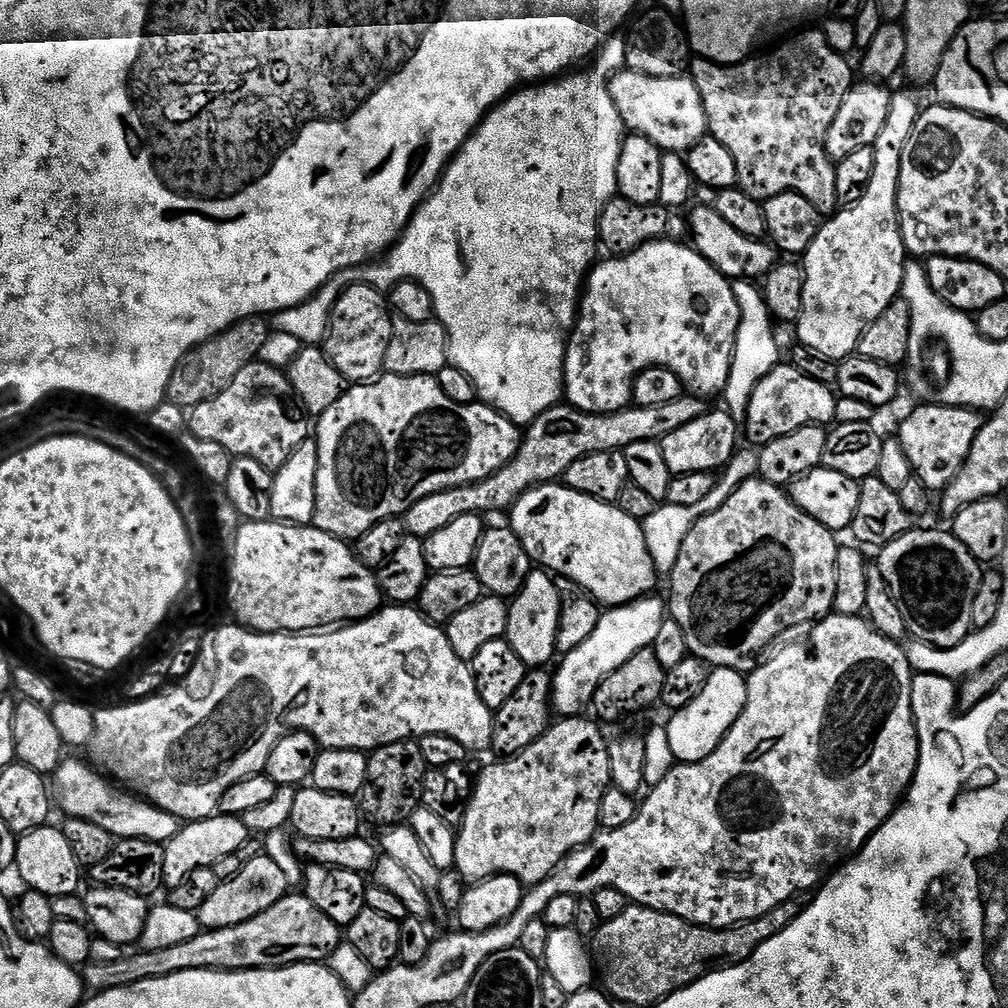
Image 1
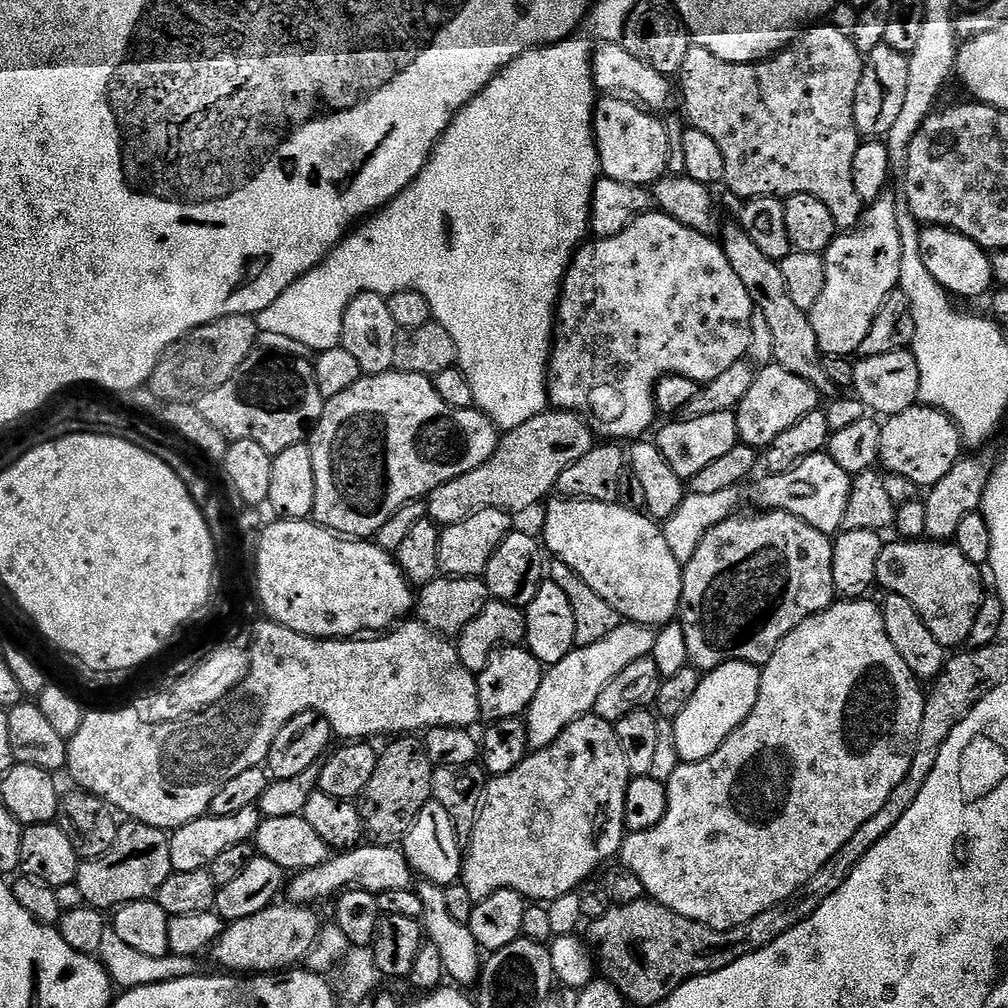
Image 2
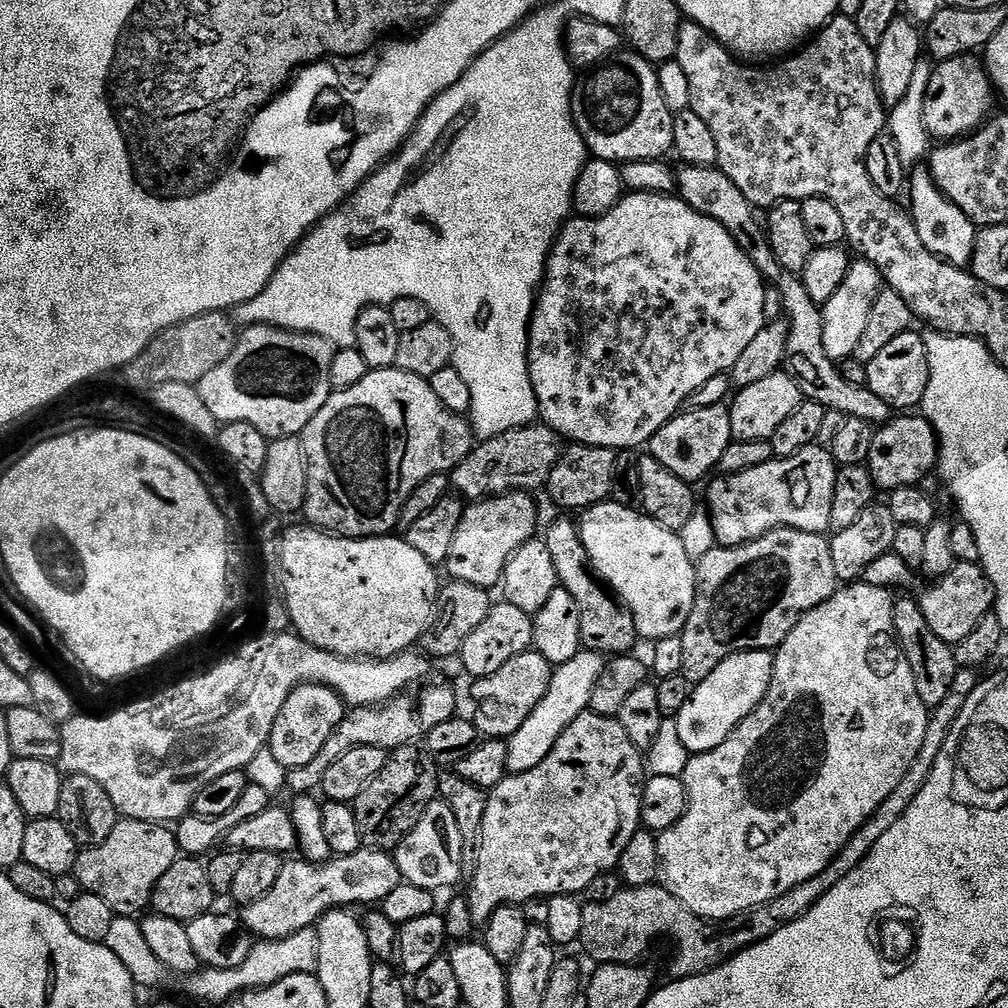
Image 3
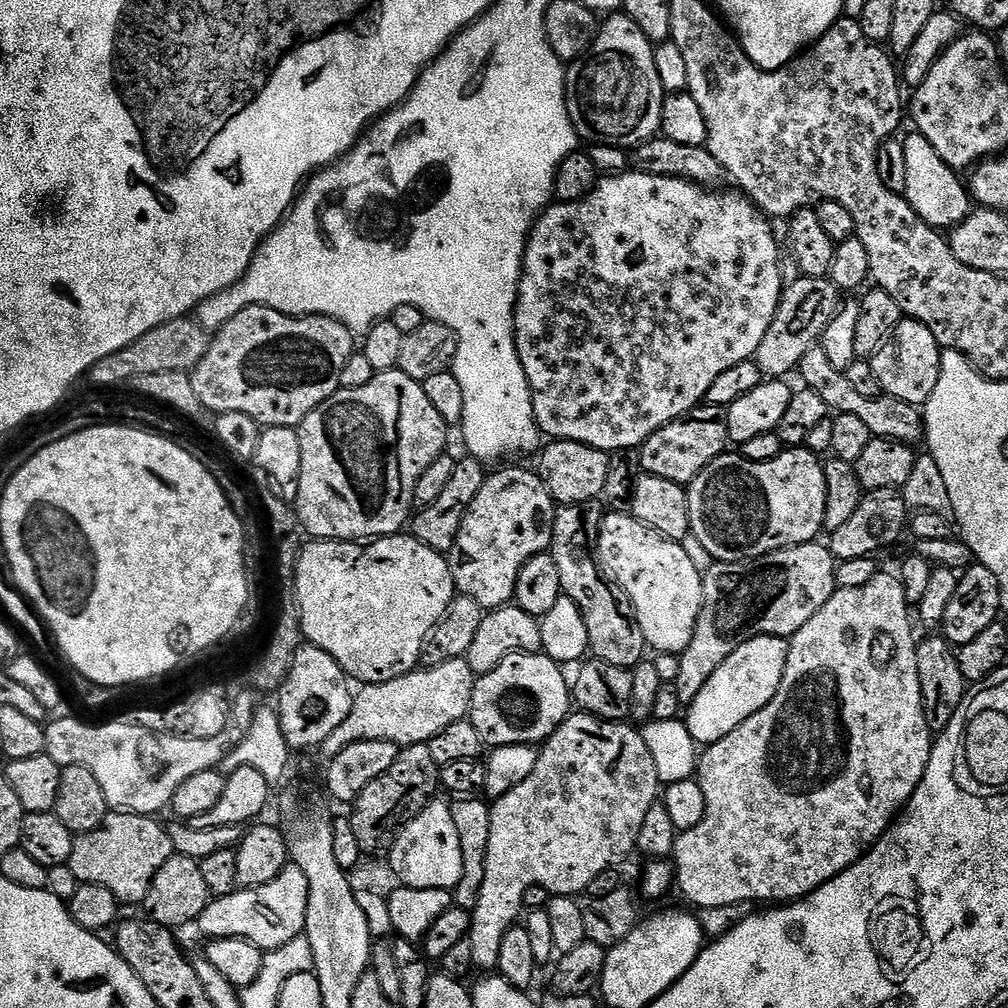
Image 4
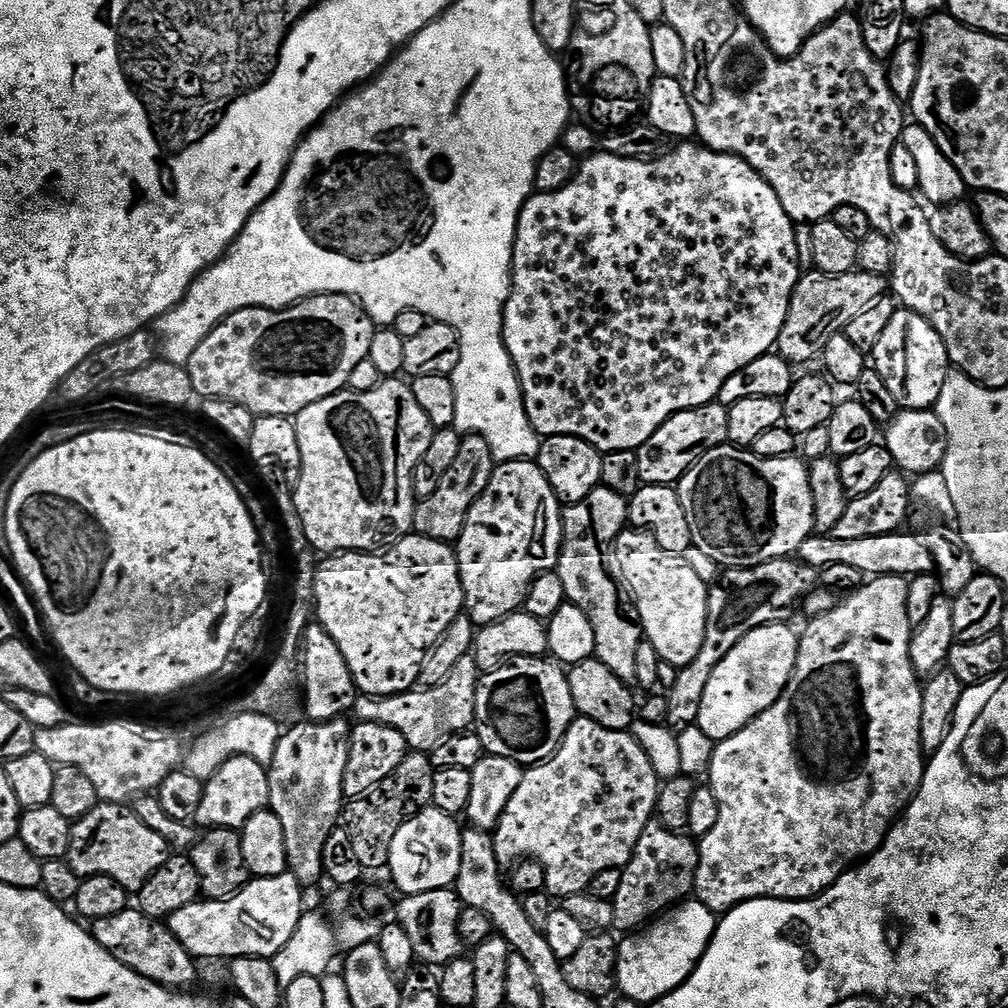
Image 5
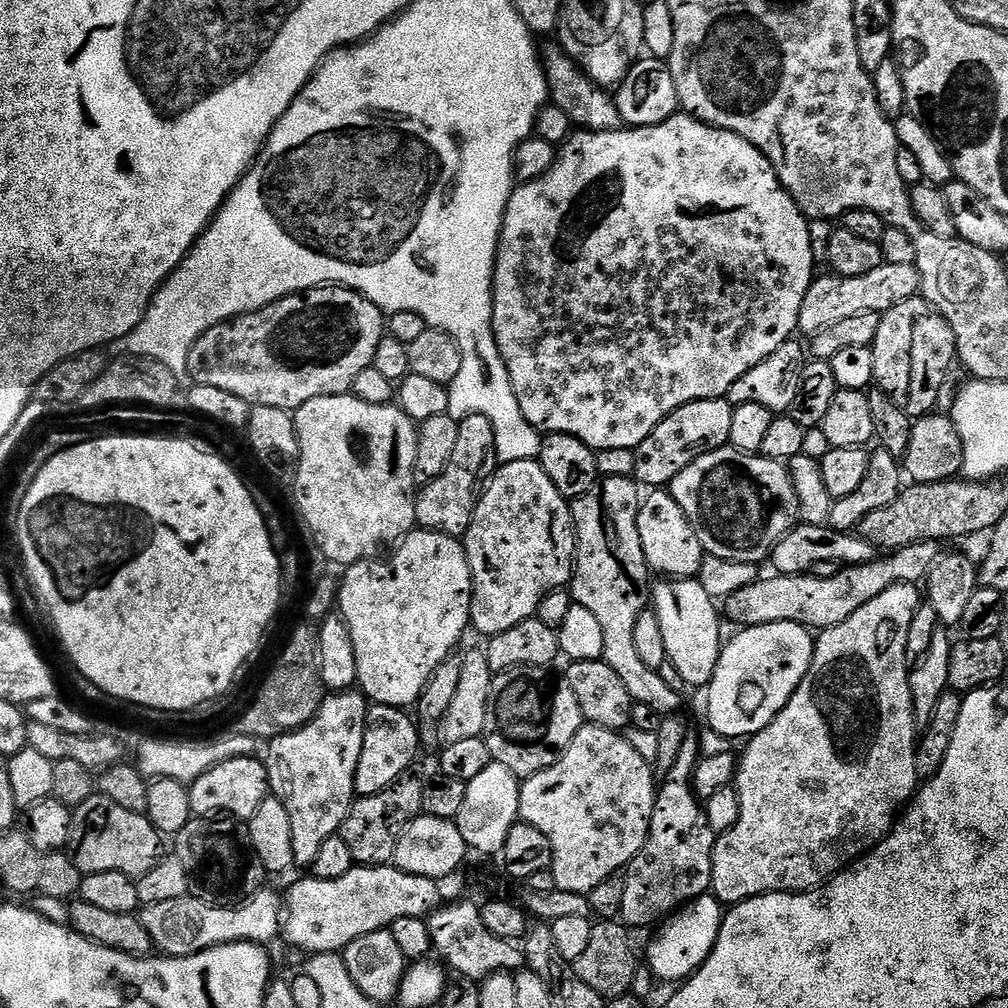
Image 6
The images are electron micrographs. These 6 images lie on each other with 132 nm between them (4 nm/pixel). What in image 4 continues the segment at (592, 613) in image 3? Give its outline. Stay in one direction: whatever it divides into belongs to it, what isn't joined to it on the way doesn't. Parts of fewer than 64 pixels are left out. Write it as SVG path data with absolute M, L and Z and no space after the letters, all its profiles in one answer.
M591 500L585 504L557 507L556 521L552 524L550 555L554 562L558 562L558 574L562 577L564 587L563 595L569 596L579 606L586 622L591 655L610 666L631 670L645 659L646 645L642 630L636 625L635 615L631 611L623 612L620 609L620 604L616 601L617 593L606 583L594 551L596 539L600 536L600 523L606 515L605 509L600 509L600 506L597 501Z

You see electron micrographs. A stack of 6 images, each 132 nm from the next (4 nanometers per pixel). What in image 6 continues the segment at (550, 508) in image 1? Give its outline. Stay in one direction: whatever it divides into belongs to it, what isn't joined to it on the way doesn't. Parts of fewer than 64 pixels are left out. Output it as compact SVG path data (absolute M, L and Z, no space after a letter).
M665 579L650 592L650 604L662 626L662 642L666 642L667 663L671 671L682 674L682 682L689 689L707 689L714 678L722 647L720 640L721 613L717 601L700 585L699 579Z

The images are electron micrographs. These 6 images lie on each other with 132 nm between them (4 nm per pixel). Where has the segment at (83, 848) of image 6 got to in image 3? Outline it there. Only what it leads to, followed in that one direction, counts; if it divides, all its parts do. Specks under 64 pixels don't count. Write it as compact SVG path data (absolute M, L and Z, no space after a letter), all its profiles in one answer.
M120 818L102 846L83 849L77 855L74 875L83 891L98 894L98 898L102 898L102 902L106 902L117 916L136 918L151 905L152 891L154 886L158 886L158 878L174 866L180 855L176 833L171 827L151 824L149 820Z

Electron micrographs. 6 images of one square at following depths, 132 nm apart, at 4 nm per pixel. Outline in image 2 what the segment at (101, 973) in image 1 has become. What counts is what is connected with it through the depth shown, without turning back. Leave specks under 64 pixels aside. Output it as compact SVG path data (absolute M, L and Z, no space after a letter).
M277 902L266 910L258 910L258 914L250 914L250 918L233 920L224 929L224 935L212 945L210 957L217 964L217 969L227 970L232 974L279 974L303 965L310 954L310 946L318 938L322 920L312 913L311 907L295 902Z

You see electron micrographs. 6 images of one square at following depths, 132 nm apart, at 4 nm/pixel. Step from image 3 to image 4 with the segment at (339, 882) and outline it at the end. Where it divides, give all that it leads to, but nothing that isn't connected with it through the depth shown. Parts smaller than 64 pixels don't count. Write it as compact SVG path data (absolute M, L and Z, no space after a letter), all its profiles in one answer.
M289 863L288 867L282 870L282 874L278 874L274 882L266 882L266 886L240 888L229 896L209 899L206 910L202 910L200 915L198 929L200 928L204 938L238 938L249 940L262 950L271 950L278 946L286 946L290 938L303 933L307 905L306 874L302 874L302 870L298 870L296 864Z

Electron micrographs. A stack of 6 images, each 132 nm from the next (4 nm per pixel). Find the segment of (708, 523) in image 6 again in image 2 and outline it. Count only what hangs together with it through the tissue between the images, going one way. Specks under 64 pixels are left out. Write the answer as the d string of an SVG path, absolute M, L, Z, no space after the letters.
M819 452L794 466L794 470L786 470L786 474L764 474L752 488L752 500L757 509L794 514L794 518L802 518L802 522L832 538L844 527L851 485L852 476L832 456Z

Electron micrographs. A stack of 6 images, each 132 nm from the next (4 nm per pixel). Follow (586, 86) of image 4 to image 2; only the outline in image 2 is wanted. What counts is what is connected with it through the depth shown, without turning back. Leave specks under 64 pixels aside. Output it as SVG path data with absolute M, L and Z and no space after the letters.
M608 94L603 97L596 105L596 145L600 150L600 171L604 176L609 176L614 178L616 182L626 182L627 184L638 184L641 186L651 186L656 183L656 181L662 179L664 175L668 172L668 155L669 155L669 146L668 146L668 131L669 125L664 125L659 115L657 113L639 105L635 100L630 100L627 98L621 98L616 94Z

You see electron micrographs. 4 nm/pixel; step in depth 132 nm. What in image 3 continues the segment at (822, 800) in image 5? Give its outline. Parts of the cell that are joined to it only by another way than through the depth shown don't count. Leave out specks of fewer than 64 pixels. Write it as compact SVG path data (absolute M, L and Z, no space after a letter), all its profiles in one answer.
M852 582L822 602L822 606L810 610L801 618L798 626L790 630L780 647L775 649L772 681L766 690L766 698L762 698L760 705L728 735L722 746L714 746L714 750L709 752L689 755L682 777L688 795L688 809L678 822L674 822L674 826L670 826L670 830L659 833L656 845L660 859L659 879L663 888L674 894L682 906L686 906L700 919L719 922L741 916L752 908L778 898L778 894L786 894L786 890L794 890L794 886L814 878L814 874L822 874L822 870L830 866L842 846L846 846L846 842L850 842L855 832L871 818L874 810L878 810L878 806L882 806L882 802L894 794L898 782L902 782L906 770L910 770L910 762L918 758L918 750L922 750L922 738L926 738L930 710L922 698L918 698L918 690L914 690L914 670L910 670L910 662L896 642L893 603L894 596L889 589Z

